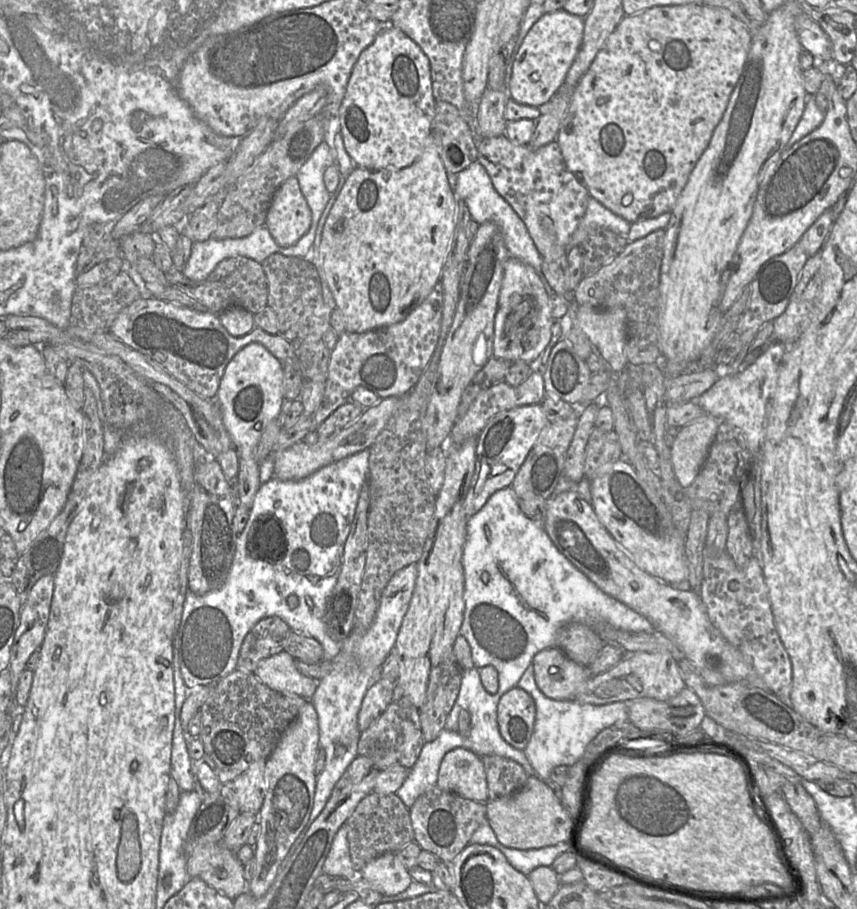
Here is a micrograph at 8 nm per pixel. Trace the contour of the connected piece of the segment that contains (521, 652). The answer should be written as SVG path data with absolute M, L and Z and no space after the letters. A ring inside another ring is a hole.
M511 487L493 493L485 505L469 517L463 548L462 566L464 571L464 616L460 634L467 640L473 666L463 670L459 694L446 719L445 729L458 731L458 717L464 708L471 717L469 737L474 737L469 750L478 756L497 755L519 763L528 776L536 776L524 750L514 748L501 736L497 721L497 706L508 690L518 687L518 681L532 664L534 656L541 650L555 647L558 630L568 623L582 623L593 627L601 622L628 632L654 632L651 622L609 596L578 570L553 544L543 527L529 519L518 505L518 497ZM492 666L498 673L498 690L488 693L480 678L483 667Z

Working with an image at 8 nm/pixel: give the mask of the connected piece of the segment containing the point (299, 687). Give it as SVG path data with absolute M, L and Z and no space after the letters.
M284 650L261 660L254 675L274 691L305 699L312 698L319 682L301 674L296 667L296 660Z

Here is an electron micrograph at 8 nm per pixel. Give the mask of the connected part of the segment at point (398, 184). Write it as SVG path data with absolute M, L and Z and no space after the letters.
M431 135L428 144L425 144L421 155L410 165L400 169L370 170L357 167L346 178L323 227L319 252L309 249L304 257L314 264L322 282L326 282L334 298L336 308L342 313L345 320L345 332L363 333L383 326L388 326L403 320L417 307L439 283L442 268L450 250L456 221L457 198L450 186L447 172L440 158L438 147Z

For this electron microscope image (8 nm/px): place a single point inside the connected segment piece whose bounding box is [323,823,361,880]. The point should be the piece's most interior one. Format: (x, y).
(338, 863)

